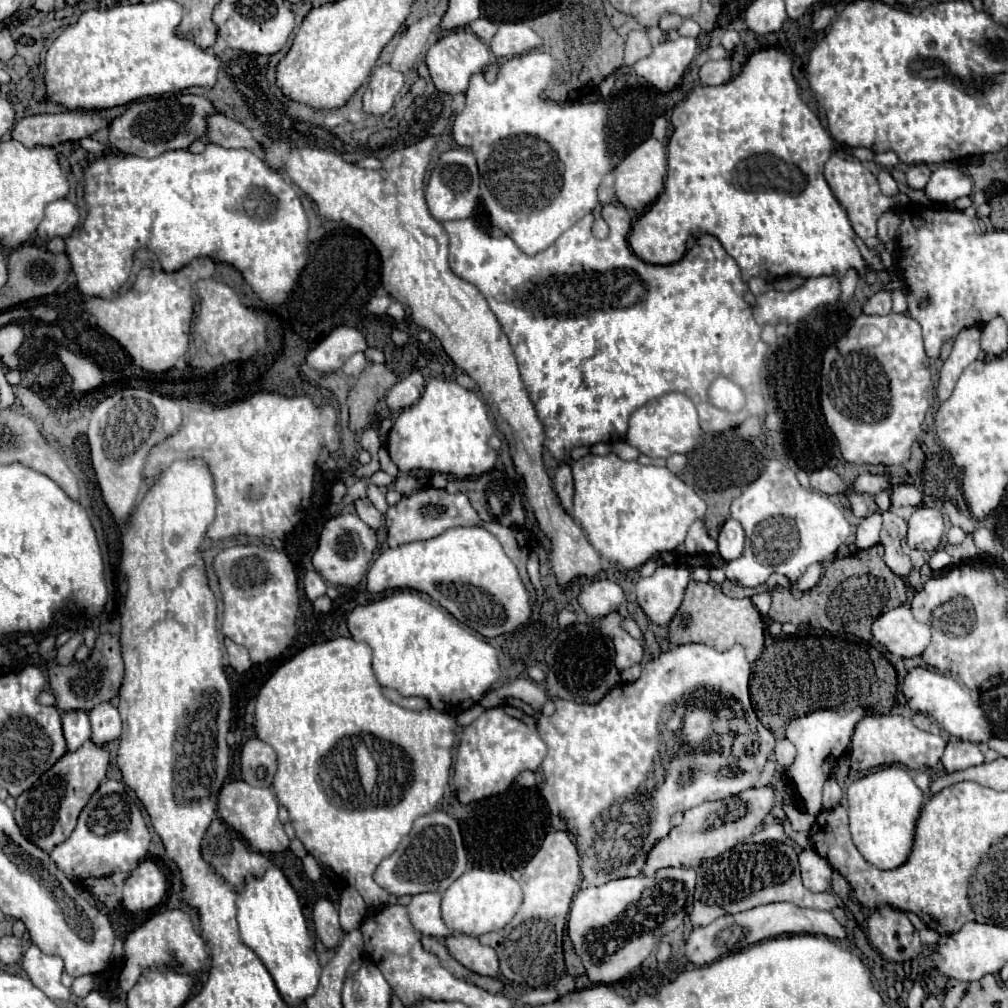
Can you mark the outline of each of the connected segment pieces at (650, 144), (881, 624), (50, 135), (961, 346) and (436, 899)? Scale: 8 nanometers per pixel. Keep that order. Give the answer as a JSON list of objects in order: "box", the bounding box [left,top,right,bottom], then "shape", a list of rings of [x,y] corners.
[{"box":[616,137,666,211],"shape":[[[654,137],[646,139],[640,147],[636,147],[616,169],[616,197],[618,201],[628,207],[628,209],[636,209],[636,211],[644,211],[648,205],[652,205],[658,195],[664,189],[664,175],[666,175],[666,145],[656,141]]]},{"box":[872,607,930,657],"shape":[[[896,607],[872,625],[874,639],[898,657],[920,657],[930,645],[930,627],[912,617],[910,607]]]},{"box":[12,111,106,147],"shape":[[[74,111],[62,115],[30,115],[12,127],[12,137],[24,147],[56,147],[64,141],[76,141],[94,135],[106,125],[96,113]]]},{"box":[938,327,980,401],"shape":[[[968,327],[966,331],[958,333],[958,339],[954,339],[952,353],[944,361],[940,369],[940,381],[938,381],[938,399],[946,401],[956,387],[958,377],[962,371],[978,359],[980,353],[980,329],[978,327]]]},{"box":[408,893,450,937],"shape":[[[420,893],[414,895],[408,903],[408,917],[416,931],[430,935],[430,937],[450,937],[450,929],[444,925],[440,915],[440,893]]]}]

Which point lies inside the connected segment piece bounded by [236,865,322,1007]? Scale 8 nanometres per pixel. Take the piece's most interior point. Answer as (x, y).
(270, 921)

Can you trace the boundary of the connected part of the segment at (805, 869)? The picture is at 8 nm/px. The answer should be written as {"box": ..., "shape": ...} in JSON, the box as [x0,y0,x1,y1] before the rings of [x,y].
{"box":[800,849,832,891],"shape":[[[802,849],[800,853],[800,869],[802,869],[802,881],[808,885],[810,891],[826,891],[830,885],[830,875],[832,867],[828,865],[826,859],[816,855],[814,851]]]}

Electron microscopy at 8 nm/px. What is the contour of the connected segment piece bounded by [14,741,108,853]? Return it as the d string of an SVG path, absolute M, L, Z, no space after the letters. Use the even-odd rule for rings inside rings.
M92 741L84 743L76 753L66 753L54 767L50 767L30 789L26 789L16 799L14 819L26 839L50 853L58 843L66 841L76 827L76 819L88 799L98 789L100 781L106 777L108 769L108 751L94 745Z

